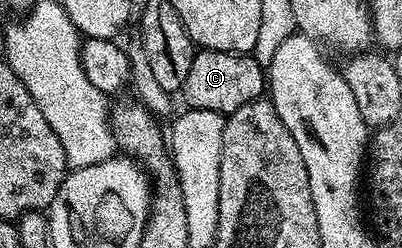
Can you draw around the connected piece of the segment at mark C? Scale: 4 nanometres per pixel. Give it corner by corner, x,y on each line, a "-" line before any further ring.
201,49
194,54
191,69
187,69
183,96
192,109
211,109
227,117
235,109
243,109
243,105
262,98
266,91
266,68
252,54

